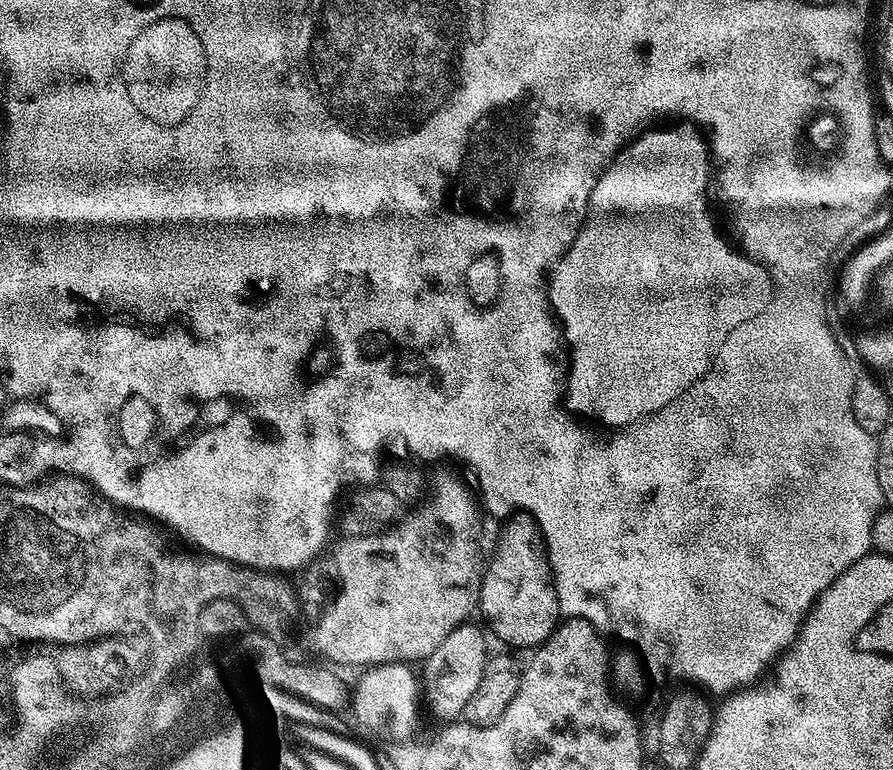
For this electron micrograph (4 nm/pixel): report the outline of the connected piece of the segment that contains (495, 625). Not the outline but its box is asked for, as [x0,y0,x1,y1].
[479,516,562,649]

